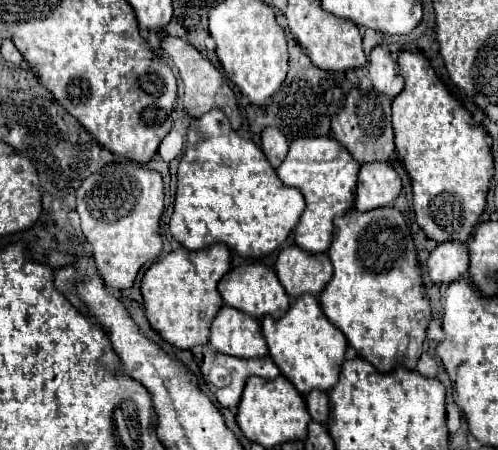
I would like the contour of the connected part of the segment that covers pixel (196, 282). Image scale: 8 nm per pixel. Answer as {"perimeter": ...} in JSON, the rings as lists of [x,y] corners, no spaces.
{"perimeter":[[[212,244],[204,250],[196,250],[190,252],[186,248],[178,248],[172,250],[166,258],[156,260],[144,274],[140,290],[144,296],[144,306],[146,306],[146,318],[150,322],[150,326],[172,346],[190,350],[192,346],[198,344],[206,344],[208,336],[210,336],[210,324],[214,320],[214,316],[218,314],[220,306],[222,306],[222,298],[218,294],[218,280],[230,270],[230,250],[226,244]]]}

